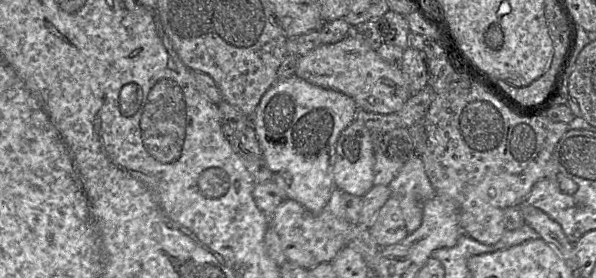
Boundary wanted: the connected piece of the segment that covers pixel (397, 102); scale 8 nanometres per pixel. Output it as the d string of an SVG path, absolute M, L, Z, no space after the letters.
M348 34L336 43L321 44L300 56L295 75L313 85L344 93L355 101L359 110L372 113L398 112L410 98L410 88L401 68L387 63L355 34Z

